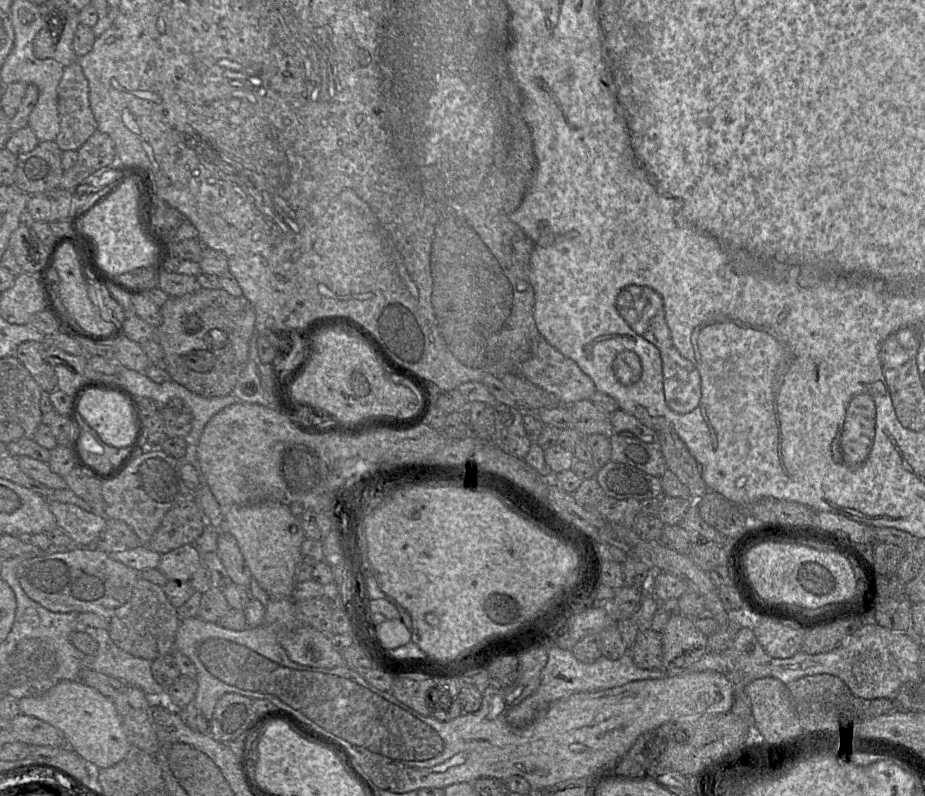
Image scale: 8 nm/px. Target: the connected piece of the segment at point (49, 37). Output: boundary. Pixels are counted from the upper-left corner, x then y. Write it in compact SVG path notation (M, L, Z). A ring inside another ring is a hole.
M71 12L66 15L66 20L57 29L43 28L38 32L33 41L33 53L38 59L53 59L62 66L67 67L78 61L78 57L73 50L73 37L75 31L80 24L79 15Z

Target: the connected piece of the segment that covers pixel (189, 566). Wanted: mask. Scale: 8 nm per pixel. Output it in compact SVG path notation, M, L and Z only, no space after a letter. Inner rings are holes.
M183 545L161 554L158 570L171 581L189 581L202 564L202 556L191 545Z

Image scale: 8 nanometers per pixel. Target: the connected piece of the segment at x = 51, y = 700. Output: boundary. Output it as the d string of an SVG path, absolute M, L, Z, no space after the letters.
M62 680L39 697L22 698L18 700L18 708L21 714L35 717L58 729L65 738L66 746L93 768L111 767L123 760L132 749L113 700L80 680Z

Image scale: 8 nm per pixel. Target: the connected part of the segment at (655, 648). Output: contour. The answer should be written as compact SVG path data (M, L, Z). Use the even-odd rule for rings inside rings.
M647 629L639 631L628 651L634 663L642 669L662 669L662 635Z

